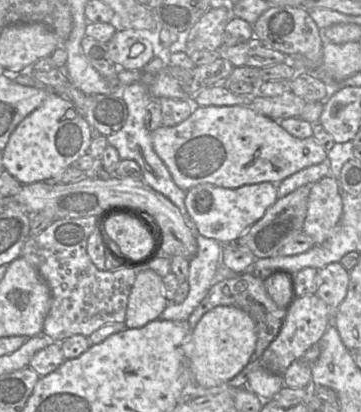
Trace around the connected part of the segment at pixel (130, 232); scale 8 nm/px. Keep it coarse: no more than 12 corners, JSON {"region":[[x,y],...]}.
{"region":[[114,215],[105,230],[120,251],[144,260],[149,233],[134,218]]}

